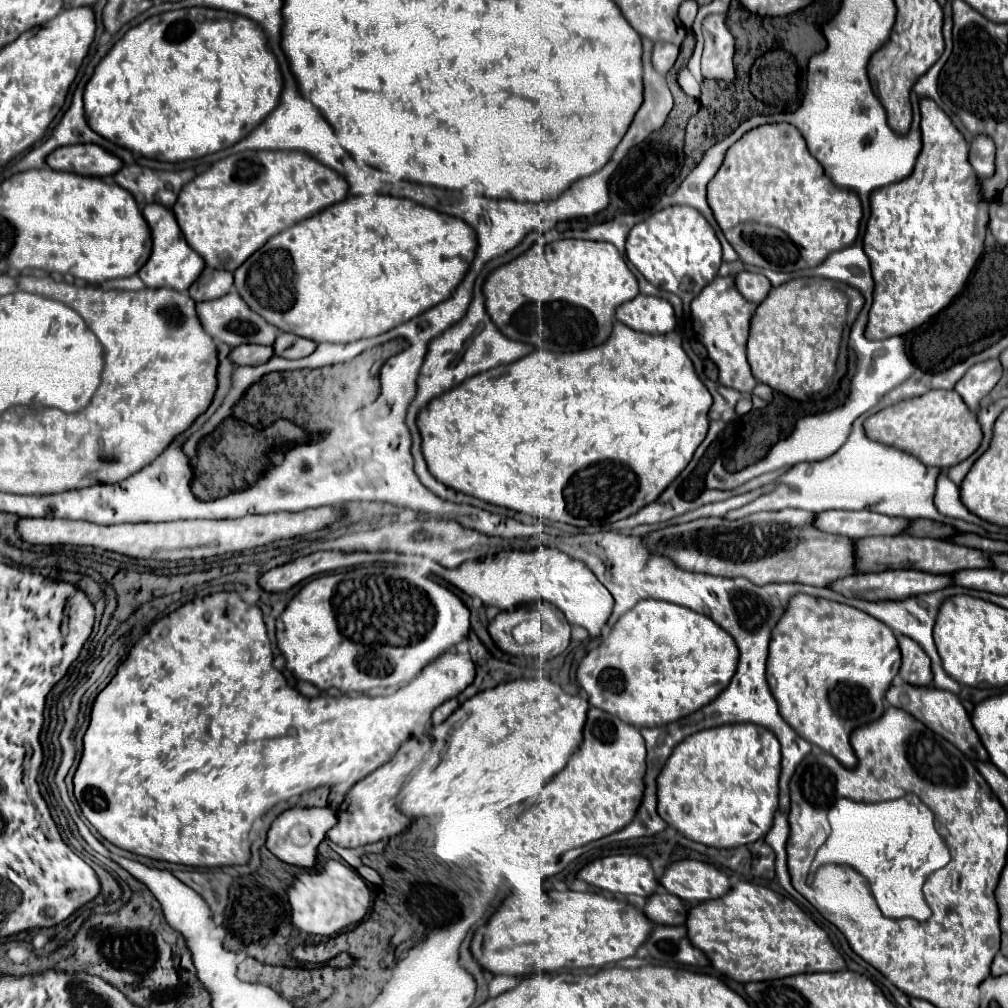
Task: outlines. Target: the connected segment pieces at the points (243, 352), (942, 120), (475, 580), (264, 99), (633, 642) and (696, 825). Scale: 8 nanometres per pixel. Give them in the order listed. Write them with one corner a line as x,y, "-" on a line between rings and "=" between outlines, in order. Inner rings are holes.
240,345
232,349
232,361
236,365
262,365
274,355
274,347
264,345
=
920,101
920,129
922,129
922,153
910,177
904,181
876,189
870,195
870,219
864,235
864,251
872,261
874,277
874,303
866,327
868,339
888,339
894,335
906,335
920,327
930,317
940,313
964,287
976,261
984,251
988,207
991,202
982,197
978,175
968,163
968,143
964,135
954,127
950,117
932,101
=
540,545
532,551
500,551
496,555
484,557
482,561
466,561
456,569
444,569
432,561
432,573
444,577
464,593
482,599
484,605
494,605
502,611
512,611
532,601
548,601
566,615
570,625
584,627
592,637
602,633
602,627
608,623
608,617
614,609
614,597
582,561
576,561
566,553
546,545
=
190,7
190,9
178,9
178,11
168,11
168,13
160,13
154,15
150,19
146,19
144,23
132,27
110,51
108,55
98,63
98,67
94,69
92,79
86,85
84,91
84,109
86,109
86,117
88,117
88,125
92,125
92,129
96,129
96,133
100,133
102,137
108,137
108,141
122,145
130,151
136,151
138,155
150,157
150,159
158,159
158,161
184,161
184,159
198,159
210,153
216,153
220,149
226,149
234,143
238,143
240,139
244,139
250,131
254,131
262,119
266,119
278,105
280,101
280,93
282,93
282,73
280,73
280,65
276,55
270,51
268,47
268,39
262,31
262,27
258,23
254,23
248,17
230,13
230,11
222,11
222,9
210,9
210,7
=
644,599
618,619
598,649
582,659
576,677
592,707
604,709
636,727
658,727
678,721
714,701
728,687
736,667
738,647
734,639
710,617
674,603
=
736,723
698,731
674,747
674,753
658,777
658,813
684,837
708,847
732,849
754,843
764,837
774,823
774,813
778,809
780,761
782,755
776,735
760,725

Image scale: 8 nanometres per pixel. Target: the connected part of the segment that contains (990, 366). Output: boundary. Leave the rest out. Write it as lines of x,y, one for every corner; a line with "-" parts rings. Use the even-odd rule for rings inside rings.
988,359
988,361
972,365
966,371
966,375
956,383
954,389
962,395
964,403
972,411
978,411
980,399
986,397
996,387
1000,377
1002,377
1000,359

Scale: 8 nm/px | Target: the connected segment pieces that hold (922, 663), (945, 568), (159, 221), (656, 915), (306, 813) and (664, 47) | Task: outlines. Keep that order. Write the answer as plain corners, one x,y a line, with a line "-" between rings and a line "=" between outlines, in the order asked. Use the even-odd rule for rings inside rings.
898,637
902,651
902,667
900,677
910,685
932,685
932,669
930,657
912,641
910,637
=
866,537
856,539
856,565
864,571
888,571
888,569
920,569
926,573
956,573
960,569
988,569
992,561
986,553
970,547
962,547
950,541
920,539
920,537
=
146,205
142,209
150,229
152,229
152,255
150,259
144,263
144,267
138,271
138,275
142,277
142,281
148,285
148,287
172,287
176,291
186,291
194,281
196,277
202,273
202,269
206,267
204,259
186,243
178,223
176,223
176,217
174,217
174,211
170,207
164,207
164,205
=
664,891
648,897
644,913
650,921
660,925
684,925
690,907
690,903
684,903
680,897
=
292,807
274,819
274,823
268,831
266,847
276,859
280,859
286,865
312,869
316,863
316,847
326,837
326,831
336,825
336,821
338,821
336,811
332,811
330,807
322,807
322,809
=
654,43
652,63
654,63
654,69
658,73
666,75
674,67
676,57
678,57
678,47
676,45
672,45
672,43

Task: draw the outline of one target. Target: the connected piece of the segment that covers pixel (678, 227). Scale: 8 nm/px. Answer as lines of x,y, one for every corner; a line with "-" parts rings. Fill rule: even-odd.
682,205
666,207
650,215
648,219
640,221
638,225
634,225
626,241
626,255
652,285
676,293
684,301
684,307
688,307
692,297
696,297
696,293
700,293
700,289
704,289
716,277
722,263
722,247
712,225
696,209
682,207

